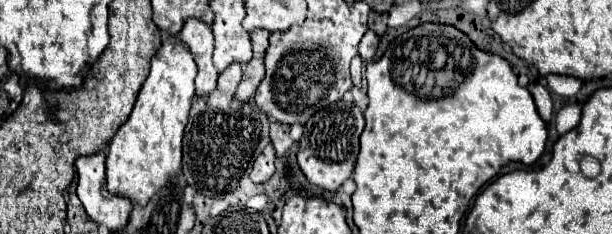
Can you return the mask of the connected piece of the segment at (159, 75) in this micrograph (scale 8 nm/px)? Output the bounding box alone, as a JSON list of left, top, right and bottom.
[105,36,197,206]

